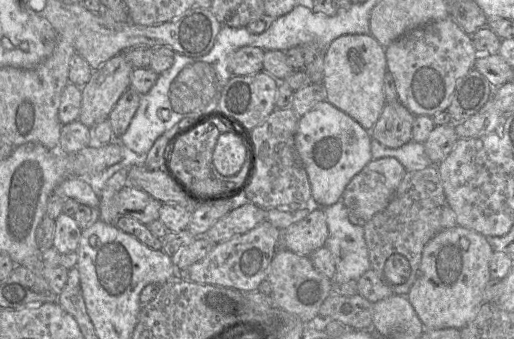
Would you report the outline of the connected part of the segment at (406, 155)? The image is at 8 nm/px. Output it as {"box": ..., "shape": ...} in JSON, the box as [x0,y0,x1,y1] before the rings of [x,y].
{"box":[371,139,432,171],"shape":[[[371,139],[373,159],[394,157],[399,160],[407,171],[422,170],[432,165],[425,152],[424,143],[409,141],[399,148],[387,148],[376,139]]]}

